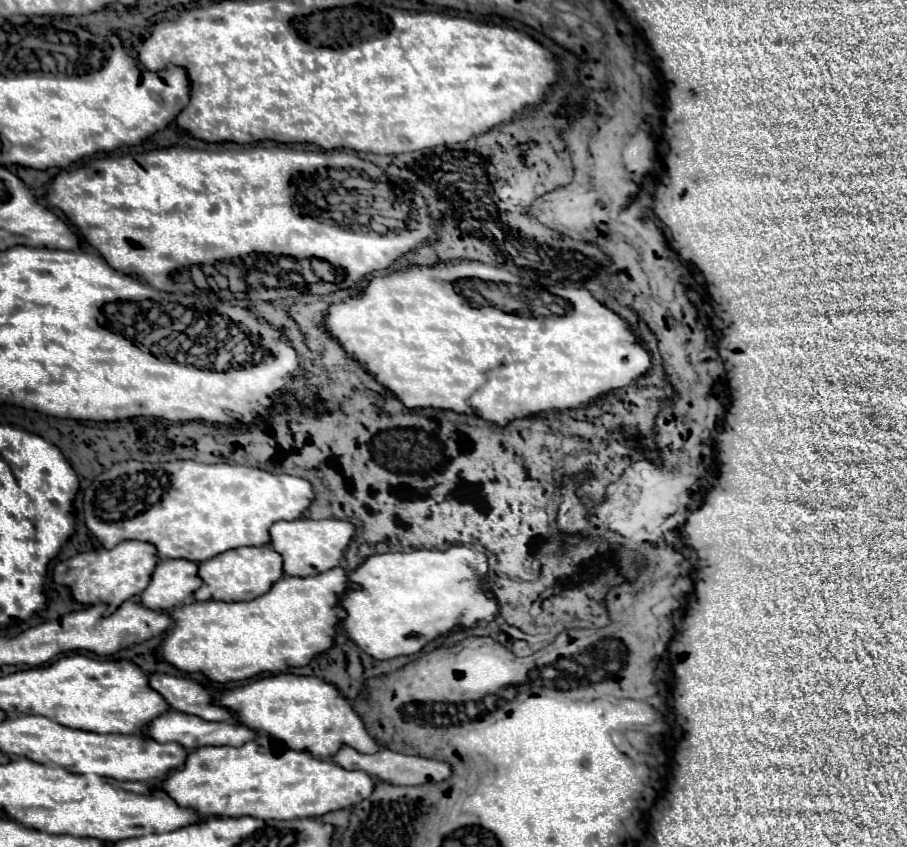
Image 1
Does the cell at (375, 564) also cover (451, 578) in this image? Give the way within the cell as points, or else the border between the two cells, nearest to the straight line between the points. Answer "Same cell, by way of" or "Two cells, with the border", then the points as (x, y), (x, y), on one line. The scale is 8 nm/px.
Same cell, by way of (413, 567)

